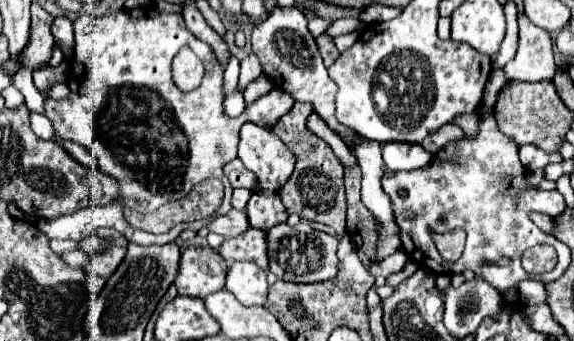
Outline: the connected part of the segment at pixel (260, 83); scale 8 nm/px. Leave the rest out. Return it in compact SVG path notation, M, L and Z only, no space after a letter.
M260 74L260 76L258 76L256 80L252 80L252 82L248 84L248 88L244 90L244 100L246 100L246 104L252 104L256 98L268 94L272 88L274 88L274 82L272 82L266 74Z

